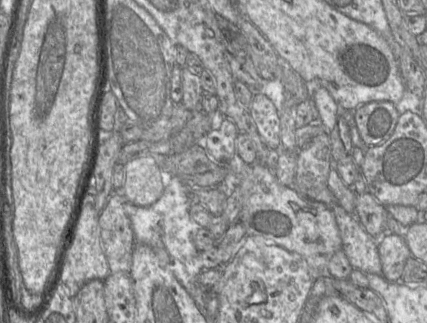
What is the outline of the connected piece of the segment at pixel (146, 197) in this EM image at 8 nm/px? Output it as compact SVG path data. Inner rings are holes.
M148 155L148 156L131 159L125 164L125 178L124 178L123 186L120 190L115 190L115 191L121 191L125 200L129 201L134 205L149 206L160 198L160 196L164 191L164 188L165 187L162 181L162 170L158 165L158 158Z

